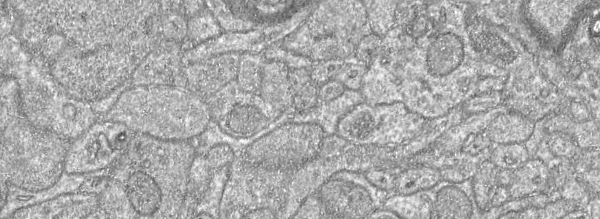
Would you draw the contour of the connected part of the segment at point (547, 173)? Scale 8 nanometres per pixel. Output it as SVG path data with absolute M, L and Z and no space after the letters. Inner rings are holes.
M538 158L529 159L513 172L512 182L508 186L510 199L547 192L551 179L551 169L542 160Z

